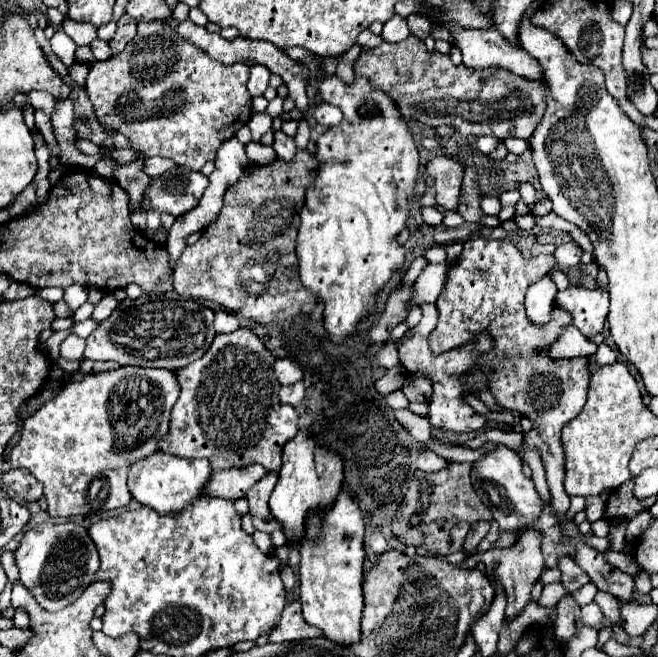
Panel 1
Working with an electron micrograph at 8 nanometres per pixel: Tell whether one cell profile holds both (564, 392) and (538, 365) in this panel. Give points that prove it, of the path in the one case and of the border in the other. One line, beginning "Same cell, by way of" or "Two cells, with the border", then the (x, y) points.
Same cell, by way of (564, 377)

